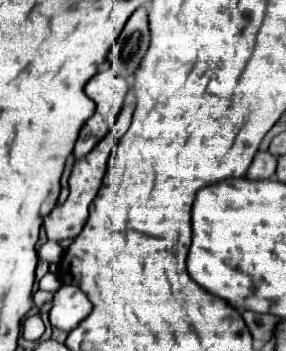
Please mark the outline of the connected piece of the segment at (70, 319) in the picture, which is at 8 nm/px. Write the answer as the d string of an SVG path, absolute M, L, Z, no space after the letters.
M61 286L53 296L53 308L49 320L55 328L71 332L81 320L85 320L93 310L87 294L77 286Z

